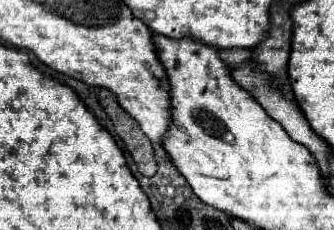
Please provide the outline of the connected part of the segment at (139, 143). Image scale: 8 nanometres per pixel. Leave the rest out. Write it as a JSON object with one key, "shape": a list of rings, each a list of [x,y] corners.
{"shape":[[[103,88],[103,90],[99,90],[97,98],[99,98],[101,108],[111,118],[111,122],[115,126],[115,132],[119,134],[119,138],[125,144],[125,148],[133,156],[139,172],[143,176],[153,176],[155,170],[157,170],[157,162],[155,162],[155,156],[153,156],[153,144],[149,142],[149,138],[145,138],[145,134],[141,132],[137,122],[133,118],[129,118],[129,114],[121,112],[113,92]]]}

